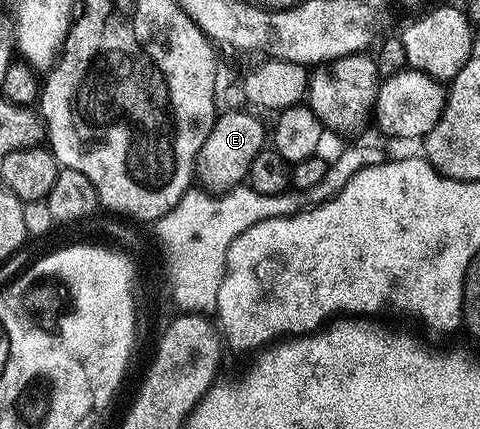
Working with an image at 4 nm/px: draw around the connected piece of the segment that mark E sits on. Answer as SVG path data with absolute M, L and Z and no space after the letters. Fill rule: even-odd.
M253 111L226 112L217 117L208 134L204 138L204 146L198 155L197 175L201 183L210 190L237 188L246 180L248 170L252 166L252 158L260 154L268 144L268 128L262 125L261 115Z

